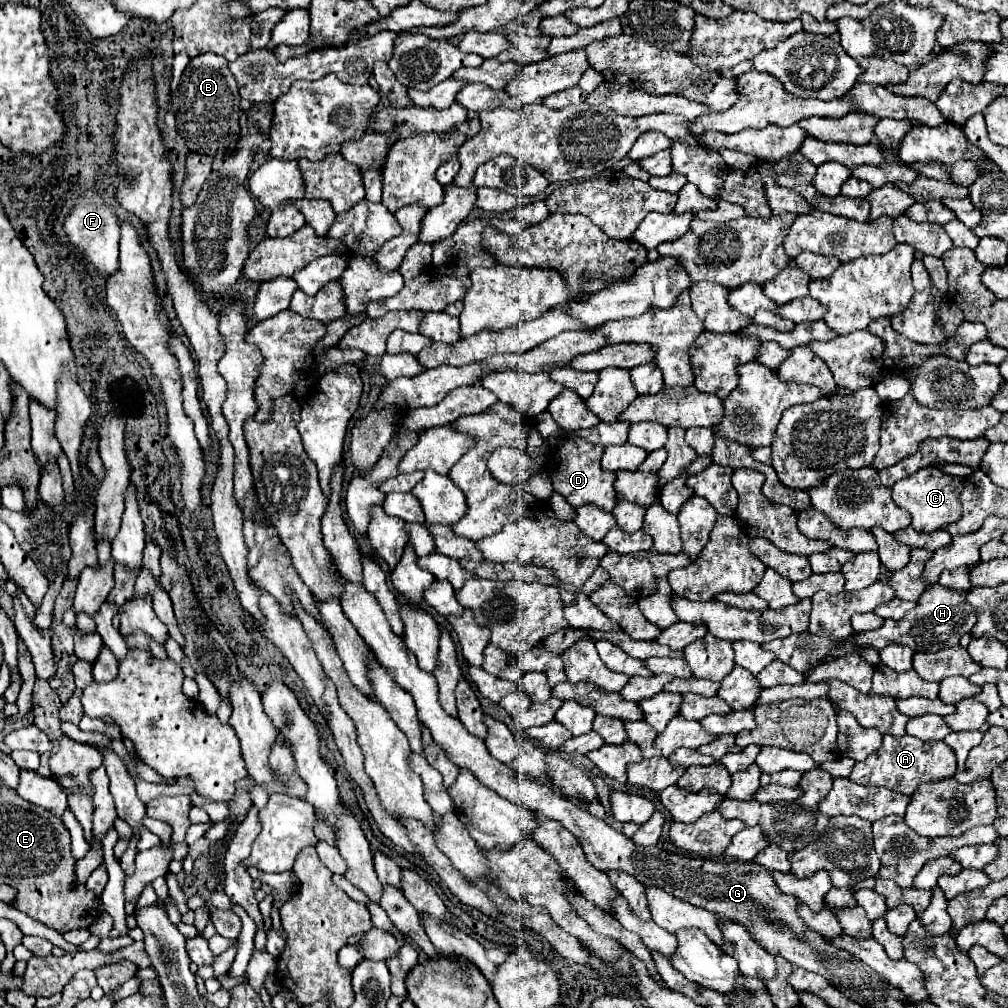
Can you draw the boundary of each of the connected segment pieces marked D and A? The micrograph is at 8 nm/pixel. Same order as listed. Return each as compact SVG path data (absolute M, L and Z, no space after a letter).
M572 440L564 442L560 446L560 452L550 460L548 472L554 484L554 490L562 494L572 506L584 506L584 504L594 504L604 512L612 512L616 506L616 492L614 492L614 480L616 476L612 472L604 472L600 468L600 456L604 448L584 444L584 440Z
M884 736L882 746L862 762L856 762L850 778L862 786L884 786L912 796L922 782L938 782L956 774L956 756L944 742L924 742L916 736Z

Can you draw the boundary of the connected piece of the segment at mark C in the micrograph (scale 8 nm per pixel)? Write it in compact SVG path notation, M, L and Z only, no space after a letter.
M922 468L916 474L896 482L892 486L892 498L900 508L908 510L914 530L934 532L946 524L960 520L960 516L962 516L962 506L960 506L962 482L964 482L962 478L950 476L950 474L942 472L940 468Z

